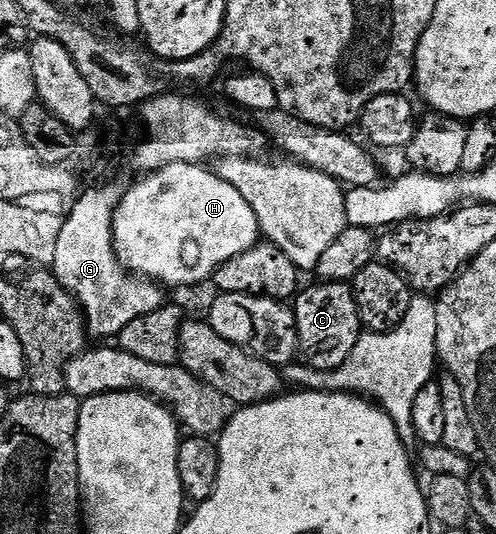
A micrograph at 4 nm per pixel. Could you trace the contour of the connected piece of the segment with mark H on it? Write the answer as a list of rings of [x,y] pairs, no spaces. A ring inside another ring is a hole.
[[[168,164],[159,169],[158,172],[142,175],[138,184],[133,184],[130,188],[127,188],[127,191],[122,195],[119,206],[113,212],[113,245],[119,262],[128,272],[133,273],[134,276],[152,280],[162,286],[170,284],[173,288],[189,288],[192,284],[203,283],[204,280],[206,283],[217,268],[223,266],[223,262],[251,250],[259,243],[261,228],[257,225],[255,210],[251,210],[251,206],[247,206],[243,194],[239,194],[239,190],[235,190],[235,186],[231,186],[231,182],[227,182],[223,177],[217,175],[216,171],[209,169],[208,172],[207,169],[208,167],[200,164]]]

